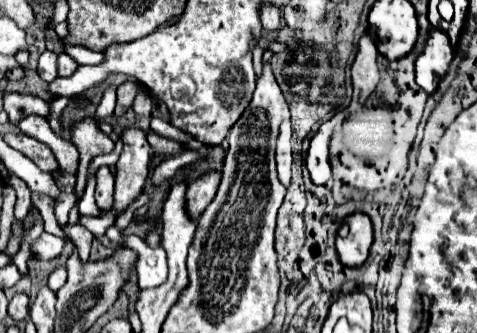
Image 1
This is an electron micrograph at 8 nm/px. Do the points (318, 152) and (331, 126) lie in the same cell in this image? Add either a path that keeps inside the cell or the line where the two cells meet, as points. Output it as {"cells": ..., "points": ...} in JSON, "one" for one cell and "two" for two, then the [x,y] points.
{"cells":"one","points":[[321,139]]}

